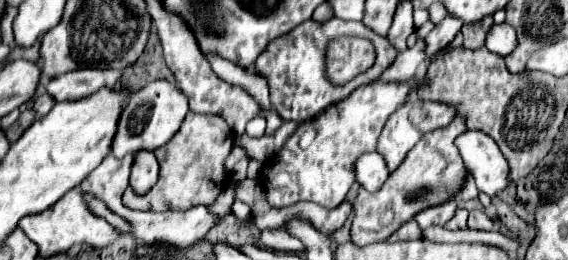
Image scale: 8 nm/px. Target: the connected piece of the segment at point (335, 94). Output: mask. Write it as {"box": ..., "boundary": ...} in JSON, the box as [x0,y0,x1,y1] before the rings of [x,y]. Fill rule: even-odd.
{"box":[256,17,398,123],"boundary":[[[334,17],[332,21],[320,25],[320,23],[310,19],[302,25],[298,25],[294,31],[290,31],[290,35],[284,35],[282,39],[276,39],[274,43],[270,43],[270,47],[258,57],[256,73],[266,77],[268,87],[270,87],[270,103],[278,111],[282,121],[304,123],[304,121],[320,115],[332,103],[344,101],[358,87],[368,85],[372,81],[378,81],[380,75],[394,63],[396,55],[398,55],[398,51],[392,47],[392,43],[386,37],[376,35],[374,31],[364,27],[362,23],[354,25],[350,21],[342,21],[342,19]],[[346,33],[350,33],[350,35],[362,33],[362,37],[366,37],[374,43],[378,57],[376,57],[374,67],[370,71],[362,73],[360,79],[354,79],[354,81],[346,83],[346,87],[334,87],[328,79],[320,79],[320,51],[326,49],[326,41],[330,41],[338,35],[346,35]]]}

